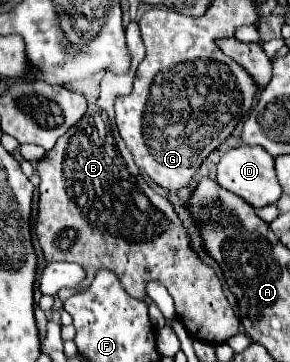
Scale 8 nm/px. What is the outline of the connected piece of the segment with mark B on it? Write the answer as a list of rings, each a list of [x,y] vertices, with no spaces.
[[[136,22],[128,24],[126,40],[132,52],[130,72],[118,76],[106,72],[100,82],[100,98],[96,100],[96,104],[88,106],[88,112],[84,114],[82,122],[78,122],[74,130],[70,128],[62,138],[58,138],[56,146],[50,152],[46,152],[46,156],[36,166],[40,174],[40,202],[36,218],[38,242],[42,246],[46,262],[76,262],[84,266],[86,280],[82,282],[82,286],[78,286],[78,290],[88,288],[100,268],[112,270],[118,276],[122,288],[138,300],[144,300],[142,284],[146,280],[160,280],[172,294],[176,314],[184,322],[188,334],[208,344],[222,344],[230,336],[238,334],[240,320],[236,318],[230,302],[226,300],[224,290],[218,288],[220,280],[214,274],[214,270],[204,260],[200,260],[194,248],[190,246],[190,238],[184,230],[182,220],[174,212],[174,206],[146,184],[114,124],[114,98],[122,96],[122,92],[132,92],[134,72],[146,54],[144,42],[140,38],[140,28]]]

